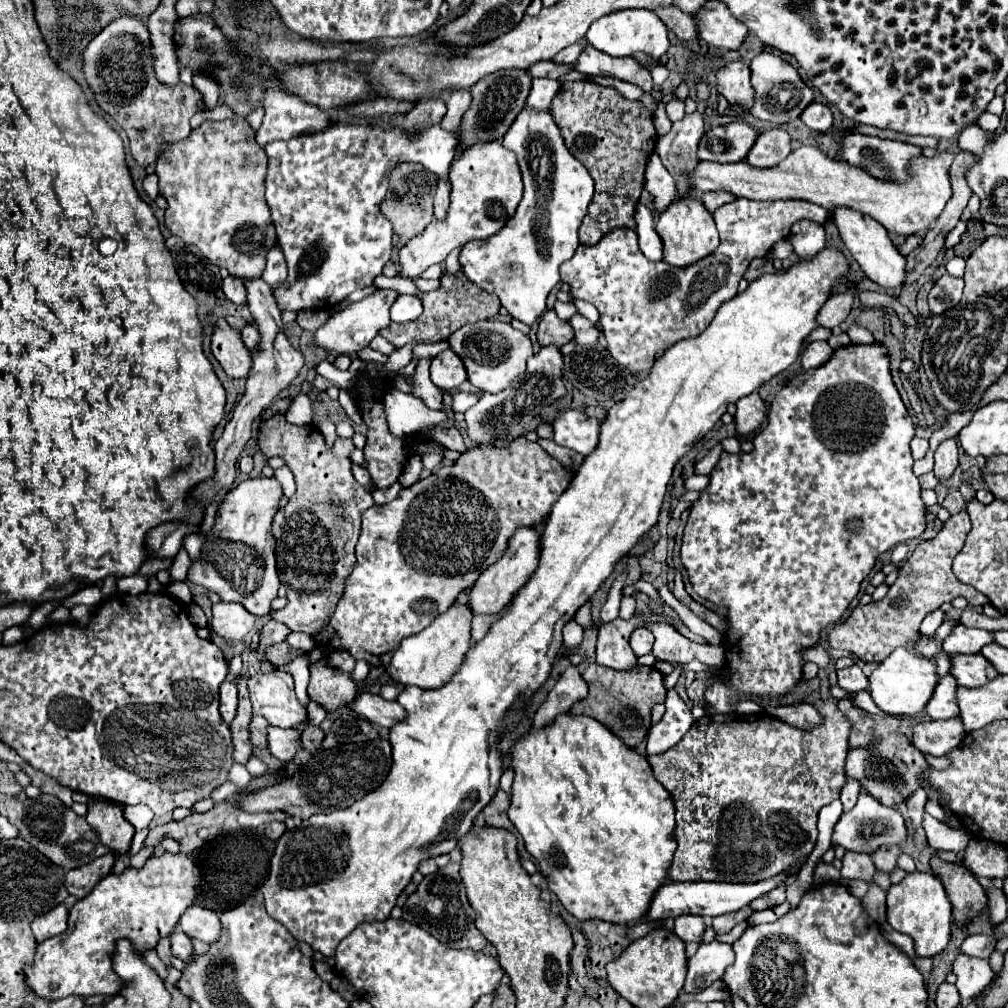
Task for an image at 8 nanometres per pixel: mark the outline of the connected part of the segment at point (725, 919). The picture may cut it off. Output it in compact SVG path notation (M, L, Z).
M745 906L745 908L741 908L741 912L729 912L729 914L721 914L721 916L715 916L713 918L713 930L717 932L717 934L727 934L733 926L737 926L739 922L743 922L743 920L747 920L749 916L751 916L751 908L749 906Z

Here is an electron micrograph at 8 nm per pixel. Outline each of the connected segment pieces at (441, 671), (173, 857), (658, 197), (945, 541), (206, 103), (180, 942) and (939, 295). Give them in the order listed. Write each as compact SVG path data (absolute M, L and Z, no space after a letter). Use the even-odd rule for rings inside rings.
M453 604L447 612L437 616L425 630L415 636L409 636L401 642L393 654L387 672L393 680L401 684L415 684L419 688L437 688L449 680L461 666L467 650L471 648L471 620L473 610L467 604Z
M155 854L141 870L127 866L123 874L109 874L89 896L75 902L69 910L69 928L37 944L31 964L23 974L29 990L43 1000L61 1000L65 996L113 996L121 988L121 980L111 968L111 956L119 938L129 938L137 952L155 948L157 940L169 936L179 916L193 904L199 878L195 874L193 854Z
M655 152L649 158L647 170L645 170L645 188L653 196L653 208L657 208L657 214L661 214L677 198L675 180L667 172L667 168L661 164L661 160Z
M965 510L951 516L935 538L921 542L913 550L909 560L901 566L901 574L897 582L889 588L883 600L871 602L867 606L857 606L847 622L841 622L829 630L829 648L849 652L865 662L883 662L899 646L911 650L915 642L919 642L921 638L919 624L929 612L937 610L943 602L951 602L953 598L963 596L971 606L989 604L989 598L985 594L977 592L973 586L961 584L957 576L953 576L951 562L953 556L961 550L969 528L971 528L971 520ZM895 600L897 602L903 600L903 604L895 604Z
M193 76L193 86L201 94L201 102L203 102L201 112L209 112L209 110L213 110L219 104L221 92L219 92L219 86L211 78L207 78L207 76Z
M175 930L171 936L171 952L181 958L181 960L187 960L191 954L193 954L193 948L191 948L191 940L189 936L185 936L181 930Z
M943 274L929 292L931 314L937 316L949 308L955 308L961 302L961 296L963 296L963 278Z

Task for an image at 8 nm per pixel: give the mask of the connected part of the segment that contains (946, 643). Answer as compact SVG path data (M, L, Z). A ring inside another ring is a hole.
M959 624L953 628L953 632L943 640L943 650L953 656L953 654L977 654L985 644L991 644L993 636L985 630L979 628L967 628Z

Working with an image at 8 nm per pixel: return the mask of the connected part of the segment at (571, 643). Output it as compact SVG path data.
M571 620L571 622L565 624L565 628L563 628L563 644L567 648L579 646L581 644L581 636L583 636L583 628L575 620Z

